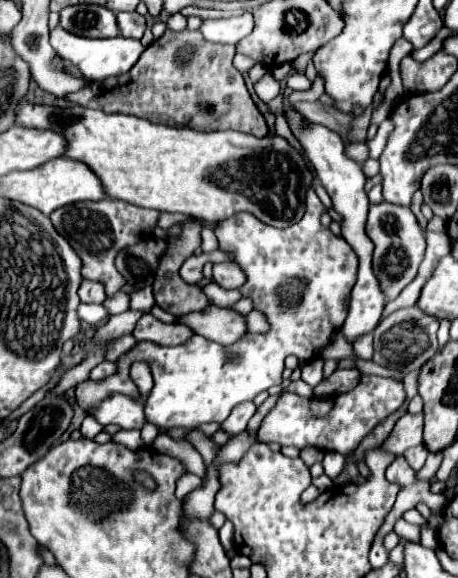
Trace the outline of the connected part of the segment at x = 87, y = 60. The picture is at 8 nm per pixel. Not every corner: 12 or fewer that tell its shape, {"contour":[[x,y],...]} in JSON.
{"contour":[[66,29],[50,43],[88,81],[122,75],[144,47],[136,39],[88,39]]}

